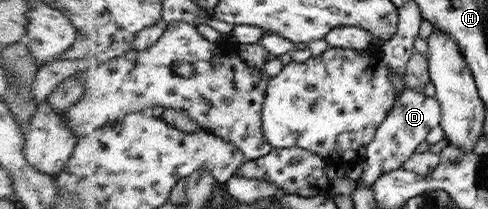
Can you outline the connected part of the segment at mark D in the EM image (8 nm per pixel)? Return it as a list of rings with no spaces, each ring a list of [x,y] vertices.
[[[404,85],[402,94],[394,104],[394,108],[389,112],[382,126],[378,128],[370,146],[367,147],[361,162],[363,174],[358,181],[369,187],[381,175],[402,168],[405,161],[412,157],[417,146],[426,141],[427,135],[435,127],[440,126],[441,121],[441,107],[437,100],[427,98],[423,92],[407,89],[407,85]]]

